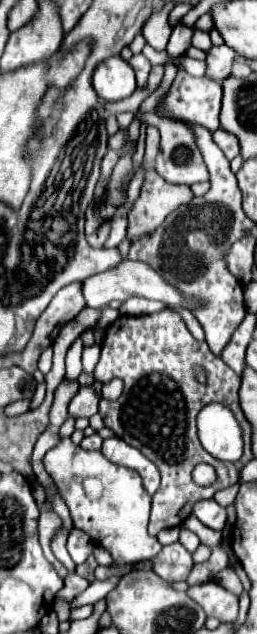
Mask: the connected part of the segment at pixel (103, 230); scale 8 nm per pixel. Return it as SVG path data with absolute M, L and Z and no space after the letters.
M106 221L106 223L100 225L100 229L98 229L96 233L92 233L92 235L88 237L88 243L90 243L92 247L104 247L104 243L106 243L106 239L108 239L108 233L110 233L110 223Z

